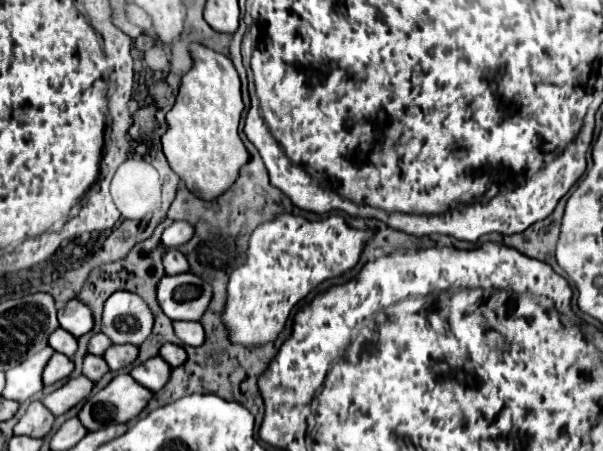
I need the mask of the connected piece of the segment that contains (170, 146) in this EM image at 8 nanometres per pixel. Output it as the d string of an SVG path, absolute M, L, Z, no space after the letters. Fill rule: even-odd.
M192 44L190 52L194 66L184 74L176 104L166 114L170 128L162 136L162 148L186 188L202 200L214 200L236 182L240 168L248 162L248 150L238 136L244 102L238 72L228 56L202 44Z

